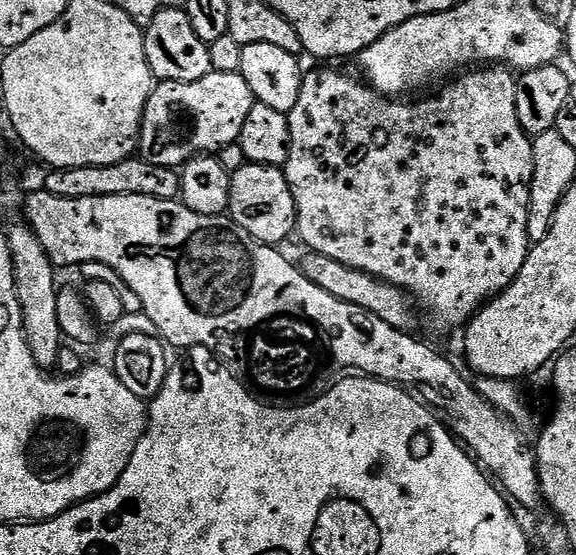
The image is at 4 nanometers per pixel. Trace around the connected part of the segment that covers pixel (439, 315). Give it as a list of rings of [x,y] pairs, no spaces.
[[[327,65],[320,67],[323,67],[320,71],[308,70],[304,74],[297,105],[286,112],[289,121],[289,157],[281,170],[293,193],[297,235],[303,238],[308,252],[316,251],[325,257],[333,257],[333,261],[341,261],[341,265],[349,265],[406,291],[420,308],[428,307],[431,310],[433,326],[462,328],[475,318],[484,304],[501,295],[519,276],[521,265],[525,265],[527,254],[533,246],[531,238],[527,236],[533,181],[533,139],[517,117],[516,76],[506,66],[487,65],[460,74],[451,81],[456,83],[448,82],[448,87],[432,99],[403,103],[407,101],[379,94],[362,78],[354,79],[343,71],[330,71]]]

